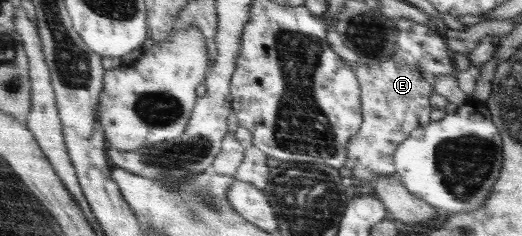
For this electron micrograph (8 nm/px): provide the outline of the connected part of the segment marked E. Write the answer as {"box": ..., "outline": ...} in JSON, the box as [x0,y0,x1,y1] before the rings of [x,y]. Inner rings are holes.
{"box":[346,18,456,176],"outline":[[[392,18],[397,26],[395,36],[395,53],[388,60],[380,64],[359,63],[356,74],[360,80],[360,107],[363,125],[359,132],[351,139],[348,146],[348,166],[346,168],[366,166],[368,170],[374,172],[376,176],[395,175],[395,152],[399,146],[406,141],[410,134],[420,127],[427,126],[432,122],[432,110],[436,107],[430,103],[433,92],[433,84],[440,75],[456,75],[456,54],[448,48],[444,33],[436,32],[425,24],[418,24],[409,18]]]}

